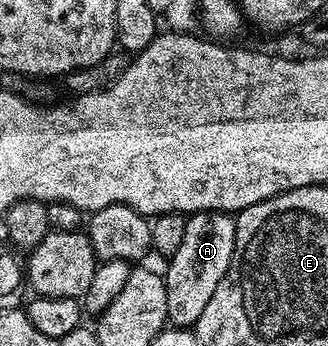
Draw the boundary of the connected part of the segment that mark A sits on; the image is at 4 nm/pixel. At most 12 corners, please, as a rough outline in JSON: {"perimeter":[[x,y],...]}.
{"perimeter":[[186,218],[163,272],[174,327],[195,328],[230,269],[236,220]]}

